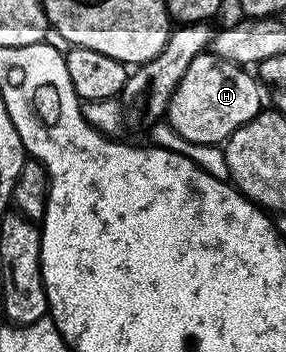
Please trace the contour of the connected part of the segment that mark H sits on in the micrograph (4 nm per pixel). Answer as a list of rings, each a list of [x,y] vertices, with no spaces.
[[[204,53],[185,69],[185,77],[181,77],[181,85],[177,85],[169,101],[165,119],[185,141],[219,145],[259,115],[264,106],[259,90],[260,84],[250,70],[238,63],[225,63],[213,53]]]

